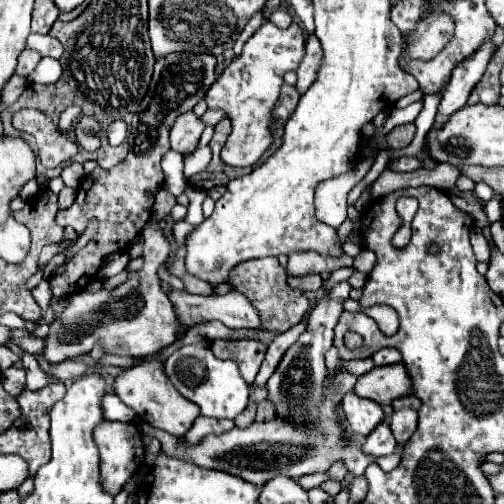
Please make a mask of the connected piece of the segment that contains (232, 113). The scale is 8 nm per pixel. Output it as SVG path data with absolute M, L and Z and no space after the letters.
M266 21L246 41L242 55L238 55L206 91L204 101L208 103L208 109L222 109L232 121L232 133L222 149L224 163L234 167L250 167L270 149L274 141L272 111L284 83L282 77L286 71L296 71L300 59L304 57L304 47L306 39L298 23L292 23L288 29L278 29Z

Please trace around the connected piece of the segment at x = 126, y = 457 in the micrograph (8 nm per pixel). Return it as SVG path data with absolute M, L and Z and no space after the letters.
M106 421L94 429L94 441L100 451L100 485L104 485L104 491L114 497L126 487L144 461L144 443L140 449L140 429L132 423Z

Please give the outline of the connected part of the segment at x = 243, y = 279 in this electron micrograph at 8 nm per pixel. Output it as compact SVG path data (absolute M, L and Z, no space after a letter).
M262 257L262 259L244 261L232 269L228 281L234 285L236 291L244 293L252 301L252 305L260 311L260 315L264 319L264 329L284 333L286 329L300 323L304 319L306 311L310 309L310 301L306 299L306 295L302 291L292 289L286 283L286 271L280 267L276 257Z

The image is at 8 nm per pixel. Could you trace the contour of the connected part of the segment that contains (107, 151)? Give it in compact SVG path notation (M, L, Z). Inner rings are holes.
M102 143L100 145L100 149L96 149L96 151L84 151L84 149L80 149L80 153L76 155L76 161L78 163L84 163L84 161L88 161L88 159L94 159L94 161L98 161L98 165L100 167L104 167L104 169L112 169L116 163L120 163L126 155L128 155L128 143L122 143L122 145L118 145L118 147L112 147L112 145L108 145L108 143Z

